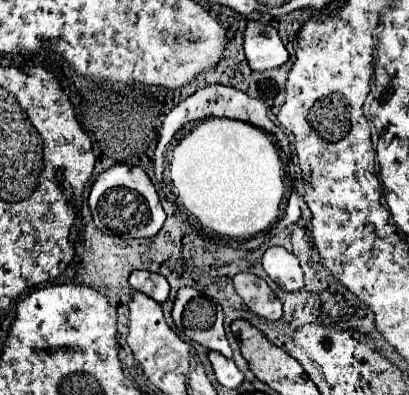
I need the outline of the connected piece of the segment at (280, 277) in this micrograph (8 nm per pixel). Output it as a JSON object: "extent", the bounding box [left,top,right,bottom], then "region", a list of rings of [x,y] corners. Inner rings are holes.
{"extent":[262,246,304,290],"region":[[[272,246],[262,256],[262,266],[266,274],[282,288],[282,290],[300,290],[304,286],[304,276],[298,258],[280,246]]]}

